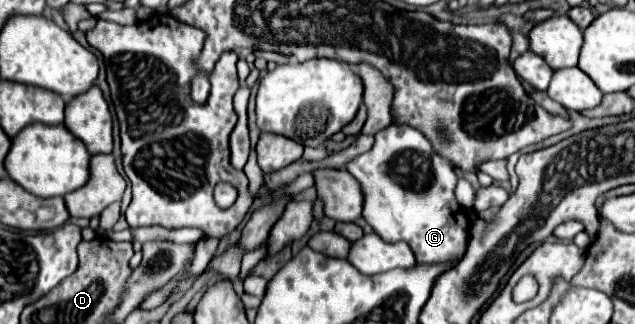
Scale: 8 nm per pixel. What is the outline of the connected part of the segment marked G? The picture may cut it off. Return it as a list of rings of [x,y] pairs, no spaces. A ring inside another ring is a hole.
[[[391,124],[391,126],[387,126],[385,130],[381,130],[381,132],[375,134],[375,144],[373,144],[373,148],[371,148],[369,152],[353,158],[345,168],[359,180],[359,184],[361,184],[361,188],[363,188],[363,196],[365,196],[365,202],[363,202],[363,218],[367,220],[367,224],[369,224],[385,242],[407,242],[409,248],[413,250],[413,254],[415,254],[415,258],[417,258],[419,264],[443,264],[443,262],[455,262],[455,260],[461,260],[461,258],[463,258],[463,254],[465,254],[465,250],[467,250],[467,242],[469,242],[469,226],[471,226],[471,220],[469,220],[469,212],[467,212],[463,206],[459,206],[459,202],[455,200],[455,186],[457,186],[455,166],[453,166],[449,160],[445,160],[443,156],[439,156],[439,154],[431,148],[431,142],[429,142],[419,130],[415,130],[415,128],[407,126],[407,124]]]

